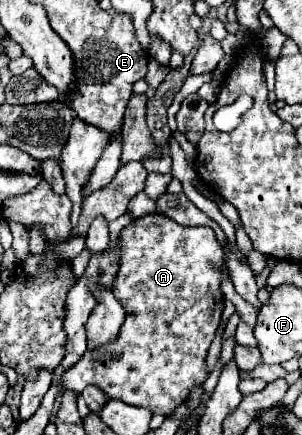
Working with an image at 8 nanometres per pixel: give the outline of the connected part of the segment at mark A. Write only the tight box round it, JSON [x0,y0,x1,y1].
[61,212,223,416]

